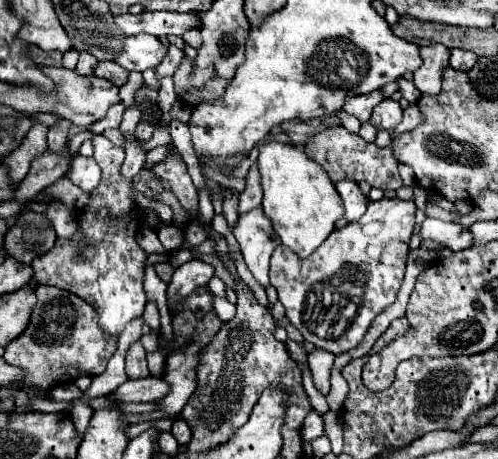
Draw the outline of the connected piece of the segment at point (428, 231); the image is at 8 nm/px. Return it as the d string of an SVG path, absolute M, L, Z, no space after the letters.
M424 219L422 223L422 239L432 239L446 245L450 251L462 251L472 247L474 237L472 233L456 223L446 223L440 219Z

